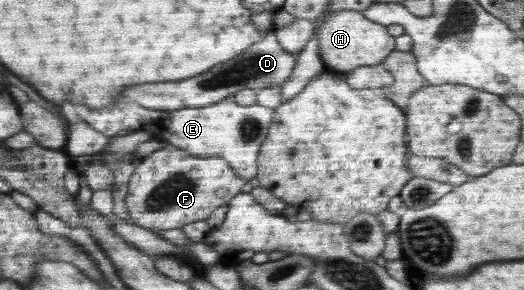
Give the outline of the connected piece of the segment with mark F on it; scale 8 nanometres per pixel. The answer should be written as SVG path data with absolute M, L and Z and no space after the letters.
M166 145L142 158L130 177L125 203L132 224L152 230L170 230L198 220L207 220L216 208L227 205L234 196L240 194L246 183L245 178L240 178L228 162L218 156L194 156L176 146Z

